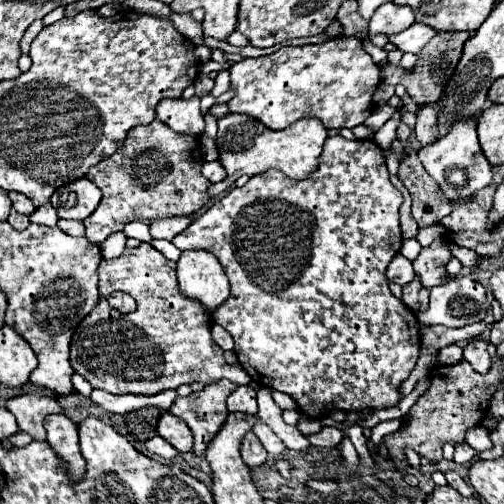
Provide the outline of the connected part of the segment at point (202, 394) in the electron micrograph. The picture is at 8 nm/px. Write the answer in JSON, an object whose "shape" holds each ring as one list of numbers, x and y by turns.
{"shape":[[223,379,207,385,203,391,191,393,189,397,177,397,169,413,181,417,195,437,195,455,203,455,207,443,219,433,223,421,227,419,227,397,237,389,235,383]]}

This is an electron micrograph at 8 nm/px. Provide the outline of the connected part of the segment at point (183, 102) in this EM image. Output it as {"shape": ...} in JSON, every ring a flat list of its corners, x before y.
{"shape":[[199,97,191,99,163,99,157,105,157,119,169,125,177,133,201,135,205,131,205,121,199,107]]}

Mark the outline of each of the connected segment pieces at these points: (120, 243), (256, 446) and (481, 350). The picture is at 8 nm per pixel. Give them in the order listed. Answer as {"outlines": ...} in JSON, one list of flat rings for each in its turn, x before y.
{"outlines":[[[113,233,113,235,109,235,105,239,105,243,101,245,103,257,107,257,107,259,109,257,119,257,123,253,123,249,125,249,125,241,127,241,125,233]],[[247,431,245,437,243,437,243,443,241,443,241,457,243,461,253,469,253,467,259,467,267,461,267,451,265,447,261,445,261,441,257,439,257,435,253,431]],[[475,339,471,343,467,343,465,347,465,361,471,363,471,367,477,373,487,373,491,369,491,357,487,353,487,341,483,339]]]}

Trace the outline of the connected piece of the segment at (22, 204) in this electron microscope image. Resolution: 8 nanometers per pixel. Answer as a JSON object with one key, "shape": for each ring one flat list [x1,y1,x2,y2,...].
{"shape":[[11,191,11,193,9,193,9,199,11,199,11,203,13,203,13,209,17,209,17,211,23,213,23,215,31,215,31,213,35,211,35,205,33,205,25,195,21,195,21,193]]}

